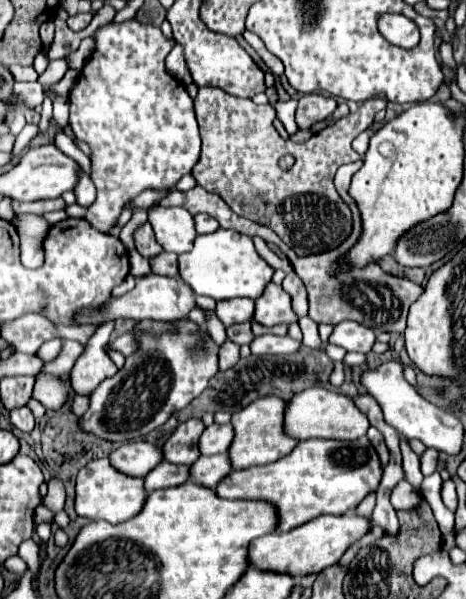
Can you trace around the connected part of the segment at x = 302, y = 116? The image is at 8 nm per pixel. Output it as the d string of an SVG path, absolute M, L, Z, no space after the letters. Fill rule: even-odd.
M319 93L301 95L295 123L299 129L311 129L313 123L327 119L337 109L337 101Z

